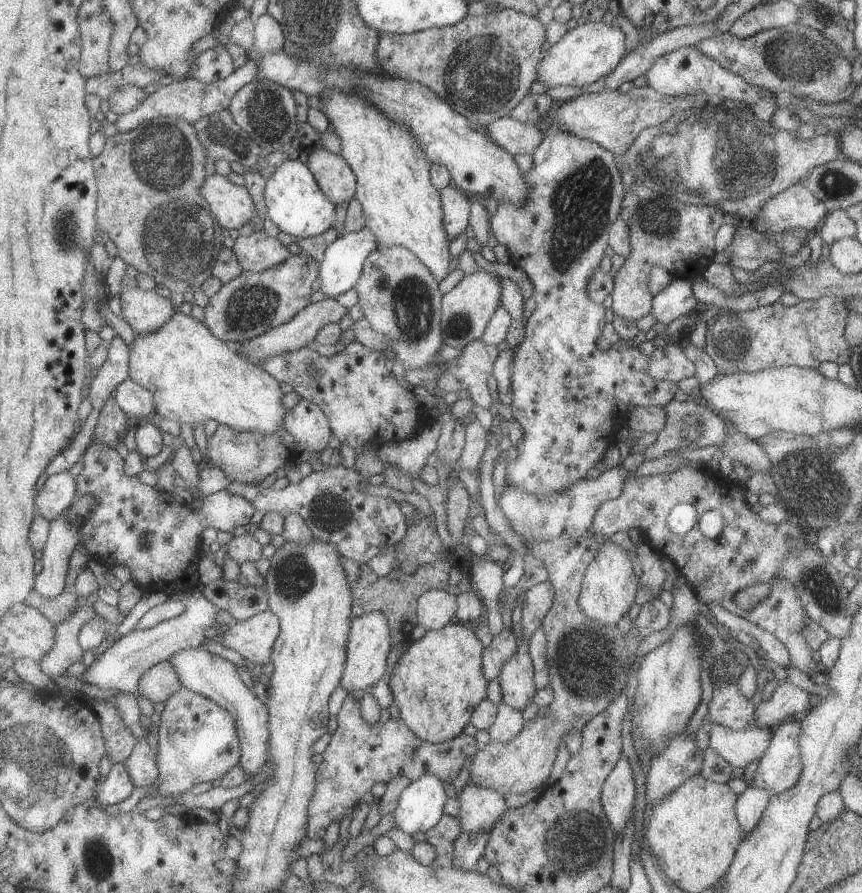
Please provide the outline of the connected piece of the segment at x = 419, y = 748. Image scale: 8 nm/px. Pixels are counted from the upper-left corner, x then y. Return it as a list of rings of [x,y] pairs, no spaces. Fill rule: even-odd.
[[[349,694],[337,714],[338,728],[331,734],[331,741],[323,753],[323,762],[317,765],[317,777],[308,807],[307,837],[312,840],[324,838],[326,828],[332,822],[346,818],[358,800],[370,792],[376,782],[387,783],[395,776],[415,781],[423,773],[441,778],[449,787],[466,760],[472,760],[480,749],[473,736],[459,734],[442,742],[423,741],[400,719],[385,724],[369,722],[361,713],[361,702]]]

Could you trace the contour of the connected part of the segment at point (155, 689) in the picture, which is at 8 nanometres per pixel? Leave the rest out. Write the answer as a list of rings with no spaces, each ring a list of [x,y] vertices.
[[[168,661],[155,664],[139,682],[139,698],[147,707],[167,701],[181,687],[174,667]]]

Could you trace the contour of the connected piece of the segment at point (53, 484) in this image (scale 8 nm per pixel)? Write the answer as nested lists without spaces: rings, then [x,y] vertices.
[[[69,471],[59,472],[45,481],[44,487],[37,492],[35,505],[40,515],[50,522],[73,504],[76,492],[76,479],[72,474]]]

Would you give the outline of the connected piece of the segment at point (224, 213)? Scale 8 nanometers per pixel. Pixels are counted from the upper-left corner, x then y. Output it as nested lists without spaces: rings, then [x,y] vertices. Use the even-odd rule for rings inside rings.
[[[219,173],[208,175],[200,192],[217,222],[224,228],[242,228],[254,217],[256,204],[248,189],[232,183],[228,177]]]

